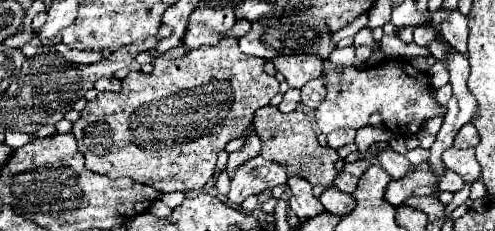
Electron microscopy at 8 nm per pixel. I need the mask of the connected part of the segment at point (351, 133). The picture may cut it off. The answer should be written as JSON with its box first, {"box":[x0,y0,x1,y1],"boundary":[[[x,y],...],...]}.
{"box":[327,127,355,149],"boundary":[[[351,127],[335,129],[335,131],[331,131],[331,133],[327,135],[327,143],[329,143],[329,147],[333,147],[333,149],[339,149],[339,147],[343,147],[343,145],[347,145],[347,143],[353,143],[353,139],[355,139],[355,129],[351,129]]]}

